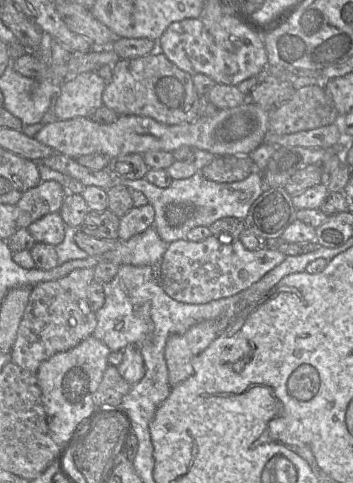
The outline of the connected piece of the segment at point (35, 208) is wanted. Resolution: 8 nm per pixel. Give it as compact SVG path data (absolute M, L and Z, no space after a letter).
M53 180L41 182L38 186L23 192L16 204L17 228L27 228L43 216L59 212L65 196L64 187Z

